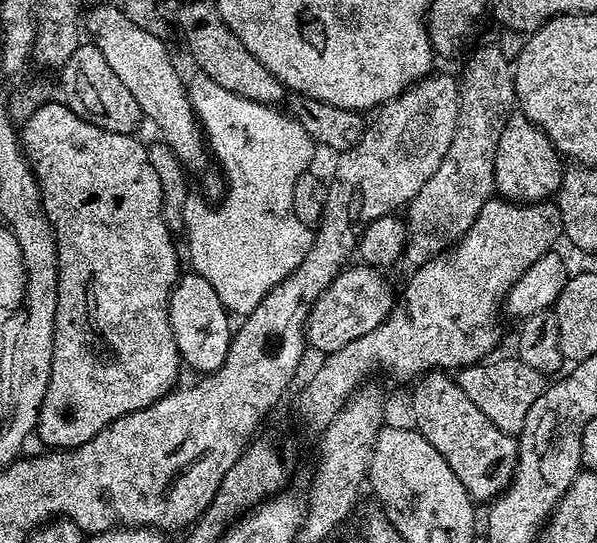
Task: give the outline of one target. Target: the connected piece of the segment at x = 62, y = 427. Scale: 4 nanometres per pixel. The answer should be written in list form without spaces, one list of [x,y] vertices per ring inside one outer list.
[[[60,100],[48,101],[40,104],[24,119],[19,129],[19,140],[24,150],[25,160],[29,162],[33,176],[37,179],[37,190],[41,193],[41,206],[57,240],[57,266],[59,267],[59,303],[55,311],[51,375],[45,398],[41,400],[41,408],[37,414],[35,437],[38,437],[50,450],[64,451],[87,443],[113,421],[118,421],[126,413],[134,413],[155,403],[178,384],[177,372],[183,369],[183,362],[169,322],[169,296],[174,283],[177,282],[179,268],[177,269],[177,249],[173,246],[174,234],[167,227],[161,214],[159,178],[155,176],[155,171],[151,167],[146,142],[136,141],[138,138],[132,133],[103,131],[103,127],[95,127],[95,123],[87,123],[79,119],[79,115],[75,115],[75,111],[71,111]]]

